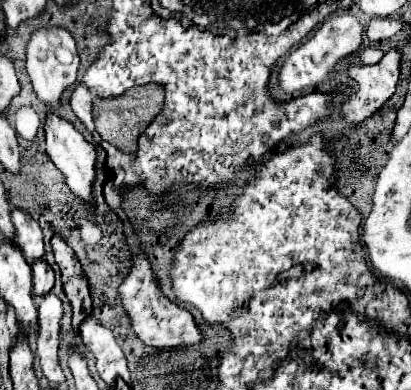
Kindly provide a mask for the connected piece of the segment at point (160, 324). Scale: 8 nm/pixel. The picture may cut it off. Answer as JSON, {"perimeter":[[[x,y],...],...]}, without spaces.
{"perimeter":[[[134,241],[134,267],[120,285],[120,295],[124,301],[124,309],[128,311],[132,319],[134,333],[152,347],[164,349],[164,347],[178,347],[178,345],[200,345],[204,341],[204,333],[200,331],[194,315],[182,307],[178,307],[174,301],[170,301],[158,285],[156,273],[152,269],[150,259],[140,251],[140,245]]]}

